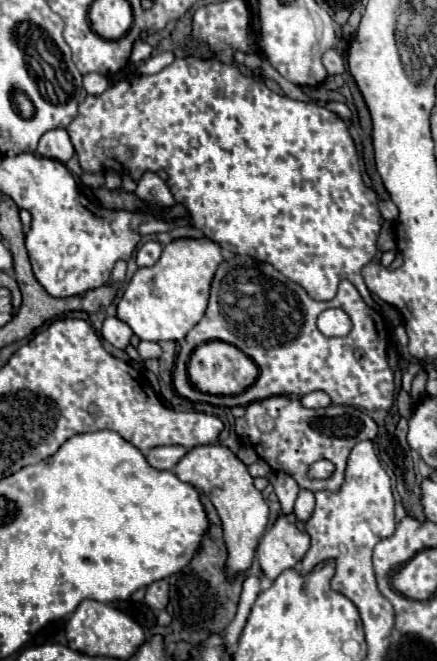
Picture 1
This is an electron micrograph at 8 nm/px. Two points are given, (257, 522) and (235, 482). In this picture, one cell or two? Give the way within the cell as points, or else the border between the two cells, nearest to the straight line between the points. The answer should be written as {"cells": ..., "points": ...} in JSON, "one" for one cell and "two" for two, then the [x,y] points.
{"cells":"one","points":[[251,500]]}

